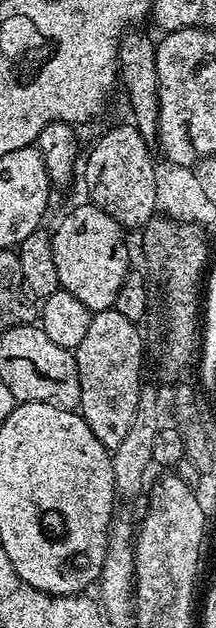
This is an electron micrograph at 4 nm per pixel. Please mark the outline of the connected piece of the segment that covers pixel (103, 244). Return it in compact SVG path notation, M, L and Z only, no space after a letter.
M84 203L78 209L73 209L57 225L57 230L52 230L53 251L55 270L58 272L58 283L60 288L65 289L83 307L87 307L90 313L95 314L104 309L112 309L115 303L115 295L119 295L119 287L125 276L131 271L129 265L129 249L125 246L126 230L121 228L107 211L92 203Z

